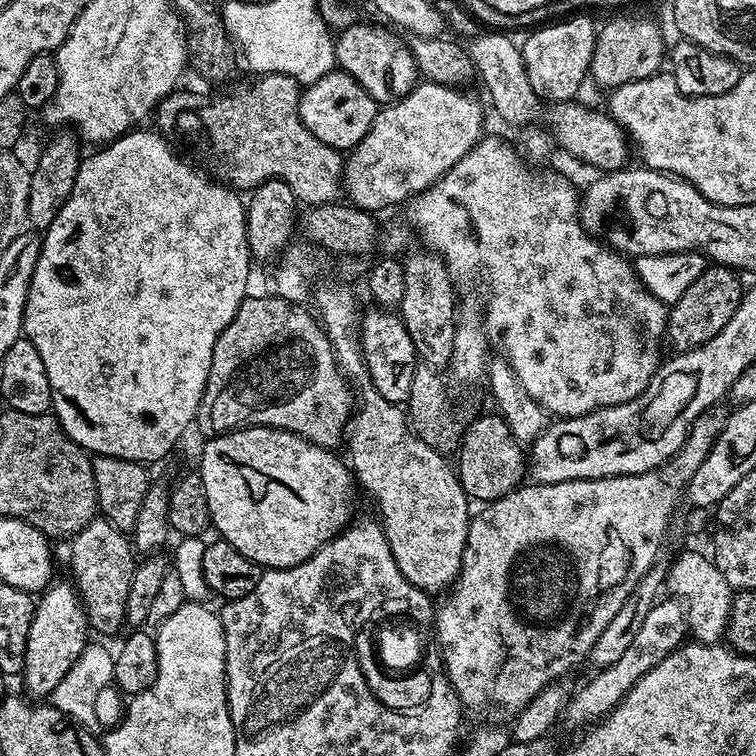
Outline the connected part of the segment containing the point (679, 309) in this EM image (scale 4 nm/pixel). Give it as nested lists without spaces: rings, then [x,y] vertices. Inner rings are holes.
[[[712,264],[705,268],[700,277],[687,287],[686,292],[671,305],[668,313],[667,339],[672,339],[677,353],[689,352],[692,348],[702,346],[734,318],[734,310],[738,310],[740,300],[746,291],[745,285],[740,285],[740,280],[735,271],[724,267],[723,264]]]

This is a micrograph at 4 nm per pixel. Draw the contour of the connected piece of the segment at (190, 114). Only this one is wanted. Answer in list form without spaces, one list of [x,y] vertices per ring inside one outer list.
[[[266,72],[255,77],[253,84],[240,84],[229,92],[217,96],[203,96],[200,92],[171,92],[158,105],[154,113],[155,131],[177,145],[196,148],[202,159],[208,160],[211,175],[227,182],[233,189],[255,190],[267,180],[281,180],[294,190],[299,203],[306,206],[337,201],[343,193],[343,153],[321,142],[306,128],[300,117],[300,94],[302,85],[286,74]]]

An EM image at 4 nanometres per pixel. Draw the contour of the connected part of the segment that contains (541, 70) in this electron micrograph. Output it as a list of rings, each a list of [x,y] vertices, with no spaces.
[[[577,14],[569,19],[545,24],[535,30],[529,31],[525,40],[522,40],[524,53],[524,65],[526,66],[526,78],[534,90],[534,94],[544,102],[572,102],[583,86],[584,80],[589,79],[592,67],[592,55],[596,45],[597,25],[592,25],[591,15]]]

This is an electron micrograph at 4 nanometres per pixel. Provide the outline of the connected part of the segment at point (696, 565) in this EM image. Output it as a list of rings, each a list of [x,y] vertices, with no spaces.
[[[686,552],[678,557],[667,569],[666,588],[686,605],[688,627],[699,643],[720,644],[725,639],[734,590],[709,557],[707,560],[700,552]]]

